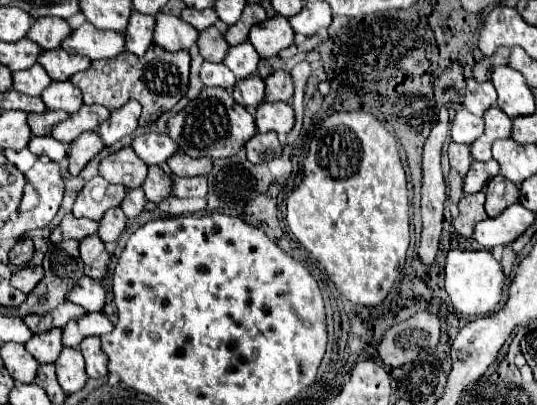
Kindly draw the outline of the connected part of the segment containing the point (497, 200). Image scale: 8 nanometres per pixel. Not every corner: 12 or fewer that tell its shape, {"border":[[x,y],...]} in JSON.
{"border":[[501,174],[487,182],[491,218],[519,202],[519,188]]}

